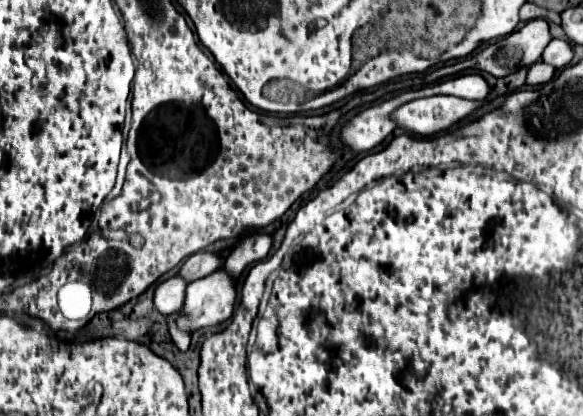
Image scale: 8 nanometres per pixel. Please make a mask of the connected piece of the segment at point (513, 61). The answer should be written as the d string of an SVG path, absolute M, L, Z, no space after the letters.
M534 19L534 21L524 23L524 27L516 29L514 33L510 33L510 35L506 35L506 37L490 43L488 47L484 47L482 51L478 51L476 57L472 55L468 59L458 61L454 67L458 71L462 71L462 69L474 69L476 67L478 71L486 71L486 73L490 73L494 77L506 77L506 75L518 71L520 67L528 67L528 65L536 63L540 59L542 51L544 51L544 45L550 43L550 39L552 37L550 37L550 31L548 31L548 23L544 19Z

